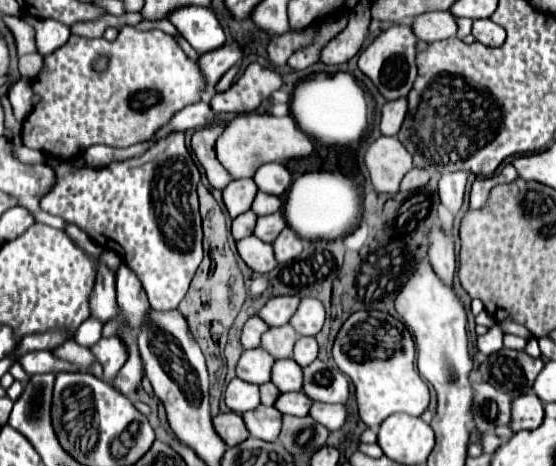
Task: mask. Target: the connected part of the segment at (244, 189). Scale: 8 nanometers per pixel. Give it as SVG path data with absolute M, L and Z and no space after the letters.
M239 178L225 186L223 204L231 218L237 218L241 212L249 210L253 204L253 196L257 194L257 186L251 178Z

